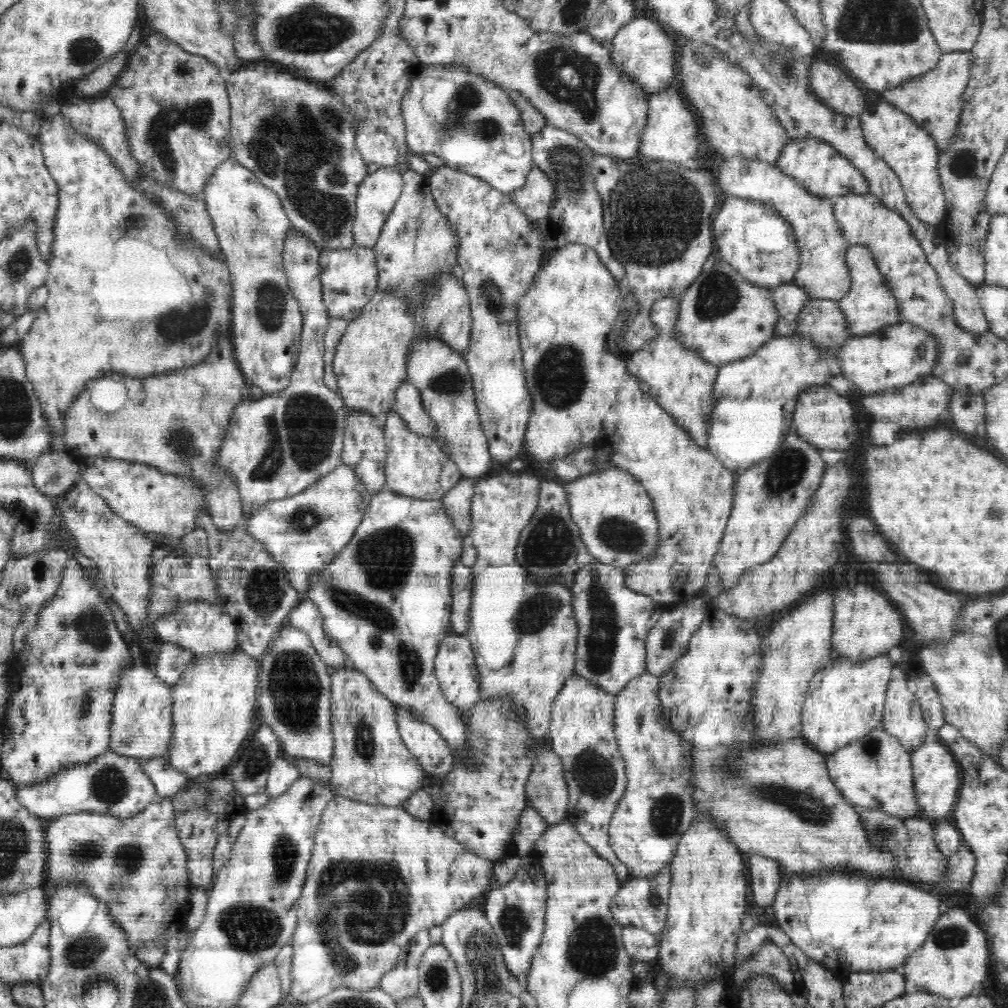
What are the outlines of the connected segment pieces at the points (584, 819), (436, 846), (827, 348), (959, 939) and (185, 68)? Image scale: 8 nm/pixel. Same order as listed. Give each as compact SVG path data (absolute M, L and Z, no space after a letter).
M576 674L566 681L552 705L551 723L548 741L556 754L560 755L564 769L564 778L569 792L569 810L566 820L572 823L580 833L580 837L615 869L618 881L626 882L631 878L629 869L620 861L609 842L609 822L618 806L619 800L627 789L625 760L620 754L615 737L614 706L616 694L600 690L595 684L588 682Z
M335 795L323 810L316 832L312 859L308 866L306 884L303 886L301 897L296 907L298 926L296 926L291 941L293 948L291 976L293 982L291 983L289 993L298 1002L312 1002L340 987L348 987L349 989L359 991L367 991L371 988L379 987L384 974L387 974L391 968L396 966L400 953L403 952L408 941L416 933L419 933L420 930L441 925L448 916L473 905L475 900L478 900L482 894L487 892L490 880L492 880L492 874L494 874L495 863L470 853L454 838L448 837L440 827L434 825L430 820L420 820L412 816L403 806L371 805L370 803Z
M810 299L798 314L796 335L812 339L820 351L834 353L850 338L850 329L838 301Z
M952 908L940 916L924 944L907 958L900 970L906 980L905 993L926 991L961 999L974 988L980 987L979 995L986 994L982 985L988 978L991 964L988 936L983 927L964 908Z
M158 31L138 42L128 58L124 70L109 86L108 96L114 99L122 113L132 157L144 167L144 173L160 185L168 185L184 195L204 199L203 192L214 169L231 155L227 81L220 76L219 68L212 61L186 52Z

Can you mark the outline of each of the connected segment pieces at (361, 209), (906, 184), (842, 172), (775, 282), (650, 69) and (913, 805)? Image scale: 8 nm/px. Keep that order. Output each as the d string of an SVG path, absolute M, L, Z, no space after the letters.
M380 167L376 172L367 174L357 190L355 207L357 208L353 224L353 237L356 246L373 248L380 236L380 232L392 212L396 201L403 190L403 175L396 167Z
M888 101L866 108L860 115L860 123L867 145L898 175L908 205L916 217L928 225L941 224L946 215L946 201L938 171L939 148L930 133Z
M816 137L791 139L784 146L775 166L788 177L800 181L800 185L804 185L808 189L808 193L818 197L834 199L847 194L868 193L868 181L866 181L864 173L856 169L845 156L840 155L830 143Z
M724 197L713 216L712 236L714 237L714 252L720 254L720 261L732 265L732 268L752 285L772 289L784 283L790 283L800 268L800 247L796 242L792 225L786 222L772 205L766 205L762 201Z
M642 10L631 22L620 28L612 40L610 57L614 67L632 77L632 81L640 85L640 89L644 89L648 96L671 86L678 77L676 44L674 38L666 32L669 31L654 20L652 14Z
M885 729L871 730L836 752L826 754L826 766L836 789L853 805L900 818L921 818L914 790L911 753Z

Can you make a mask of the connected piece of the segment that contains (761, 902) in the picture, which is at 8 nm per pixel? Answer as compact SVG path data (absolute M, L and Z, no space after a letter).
M764 856L748 858L750 869L750 888L752 888L752 905L758 909L771 906L776 898L783 878L783 869L779 862Z

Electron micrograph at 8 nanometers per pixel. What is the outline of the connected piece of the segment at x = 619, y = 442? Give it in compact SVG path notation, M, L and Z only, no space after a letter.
M627 373L624 376L622 385L618 390L618 395L616 402L612 405L611 410L605 418L604 425L604 434L606 436L601 439L601 445L605 447L606 450L610 451L610 460L614 467L627 470L636 480L640 481L640 484L647 490L650 499L654 504L654 511L656 511L656 517L658 517L658 548L654 552L654 556L650 558L644 558L642 562L636 562L626 568L622 568L624 571L624 585L632 591L648 595L654 599L654 602L660 603L663 606L675 606L683 603L686 598L693 598L700 589L705 585L705 578L708 576L709 568L711 567L712 561L716 556L717 550L719 549L720 542L724 536L726 530L728 519L730 518L731 510L735 498L735 479L736 476L724 467L724 463L720 462L716 458L715 454L712 454L707 448L702 448L694 441L692 437L688 435L680 426L676 425L676 420L667 410L664 410L660 406L659 402L656 402L648 393L642 392L639 388L639 379Z

